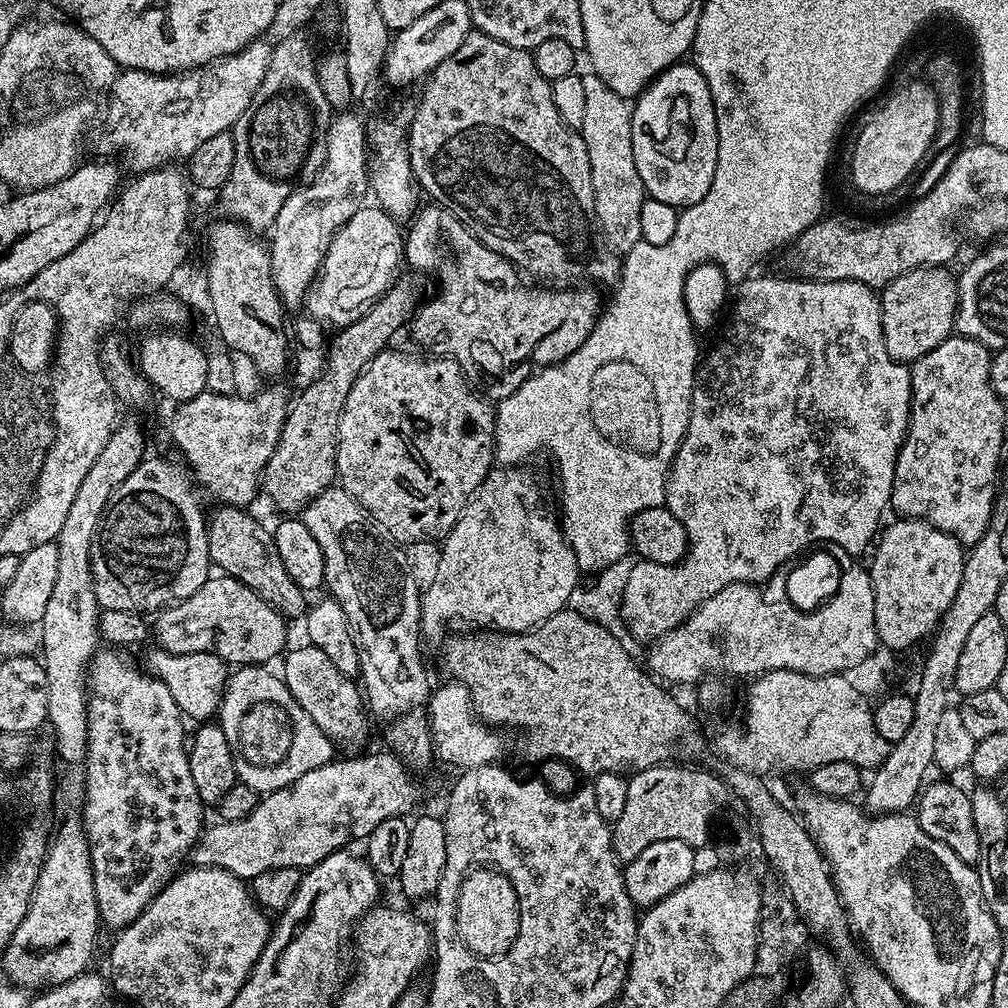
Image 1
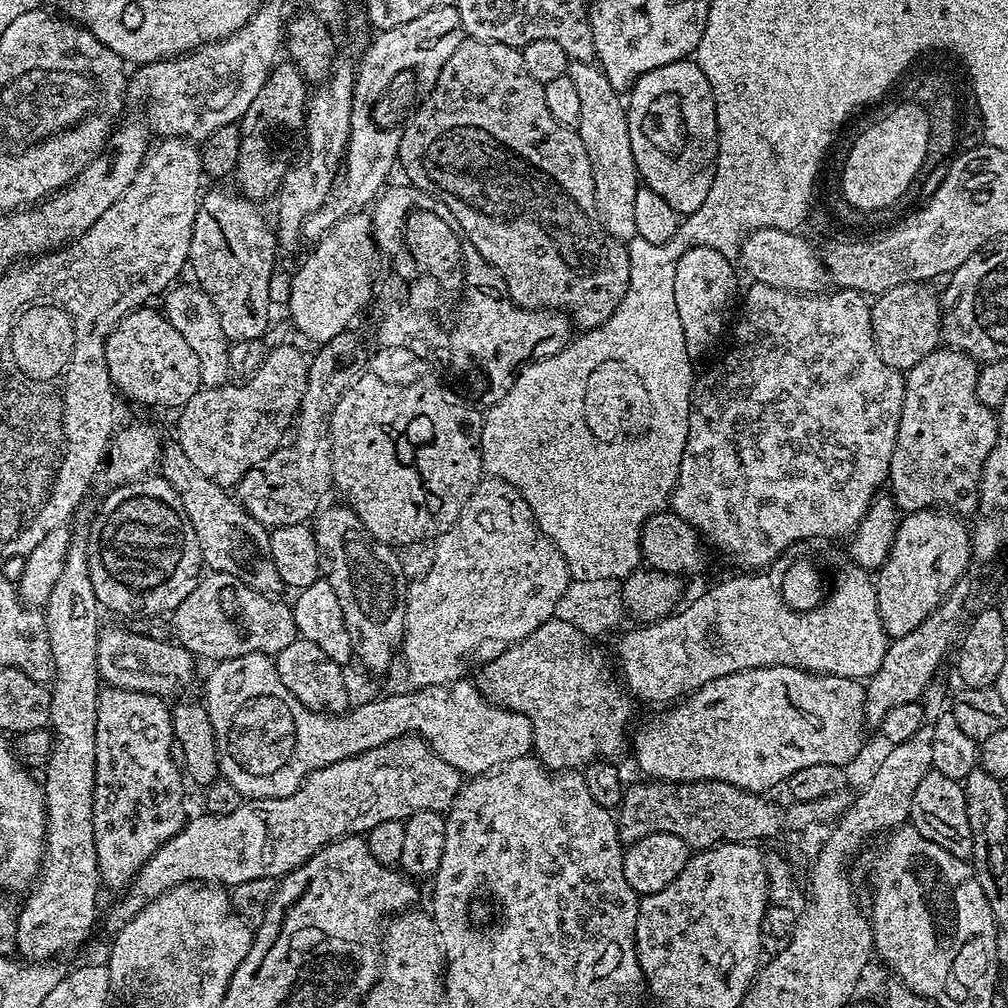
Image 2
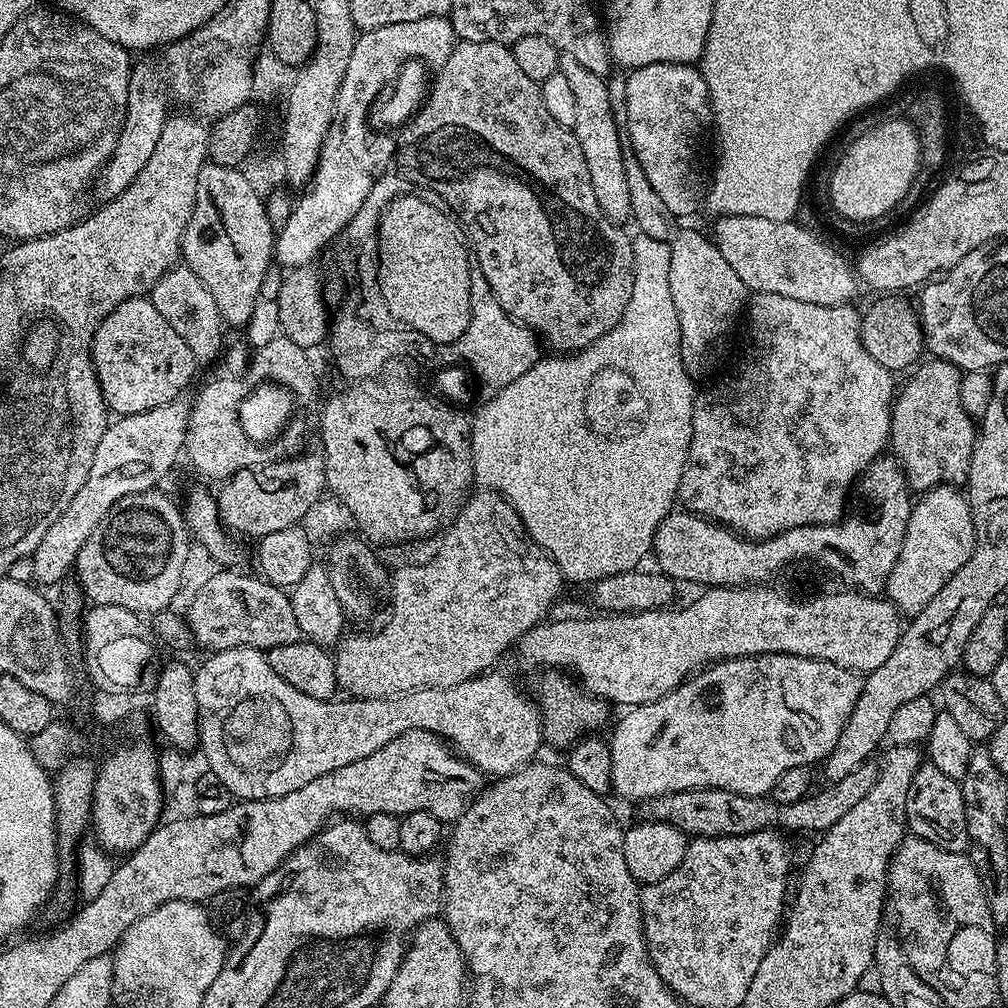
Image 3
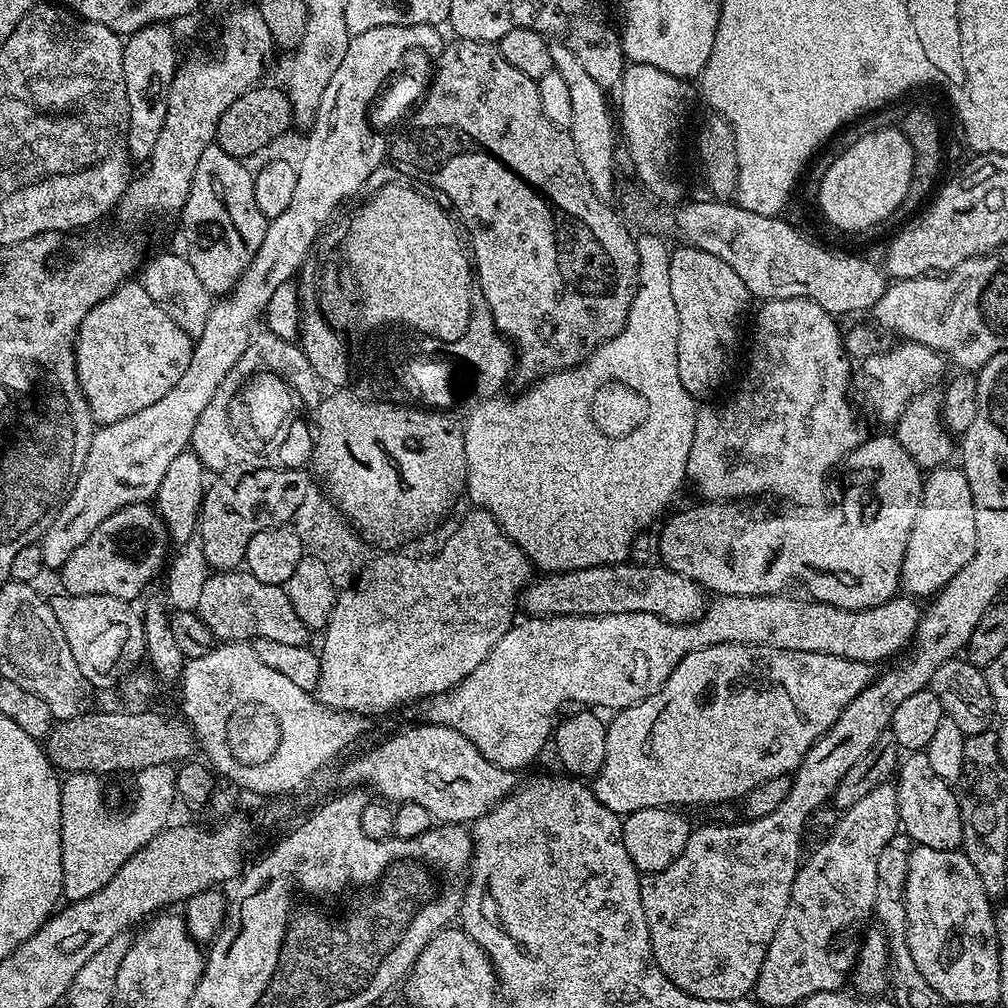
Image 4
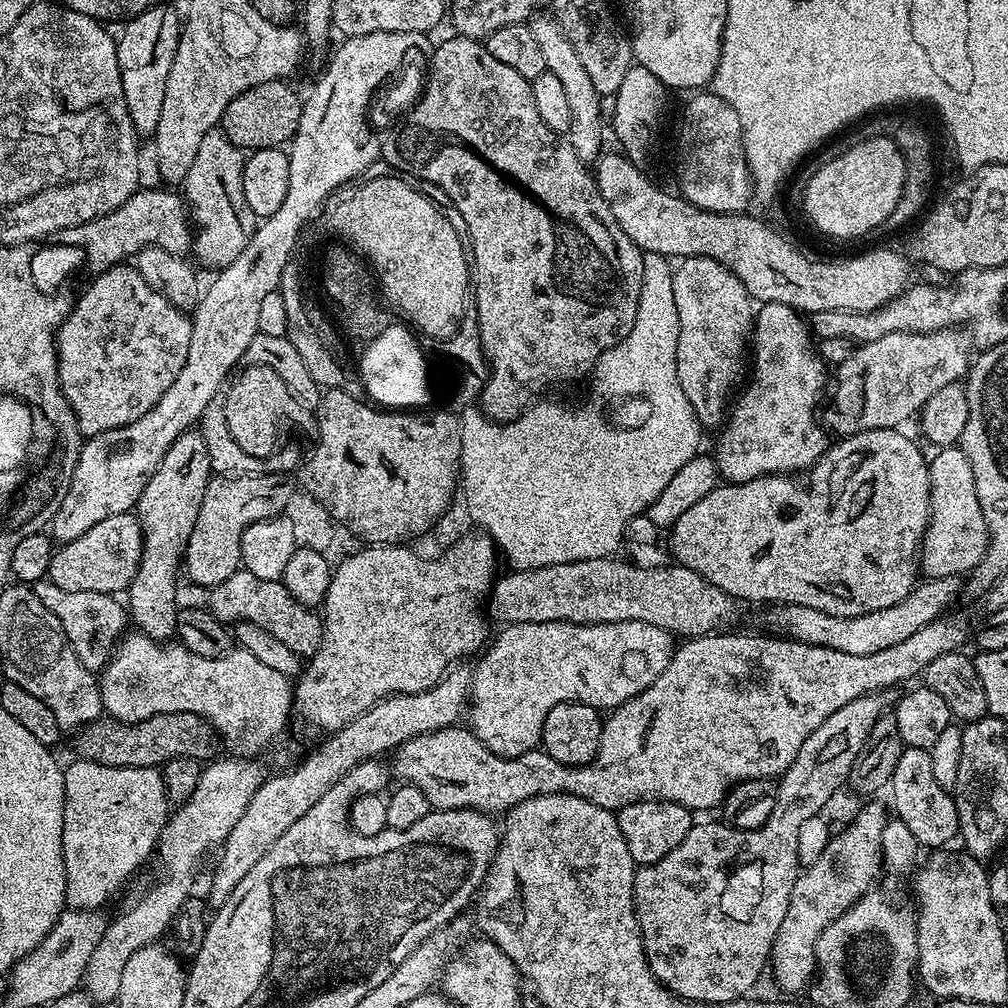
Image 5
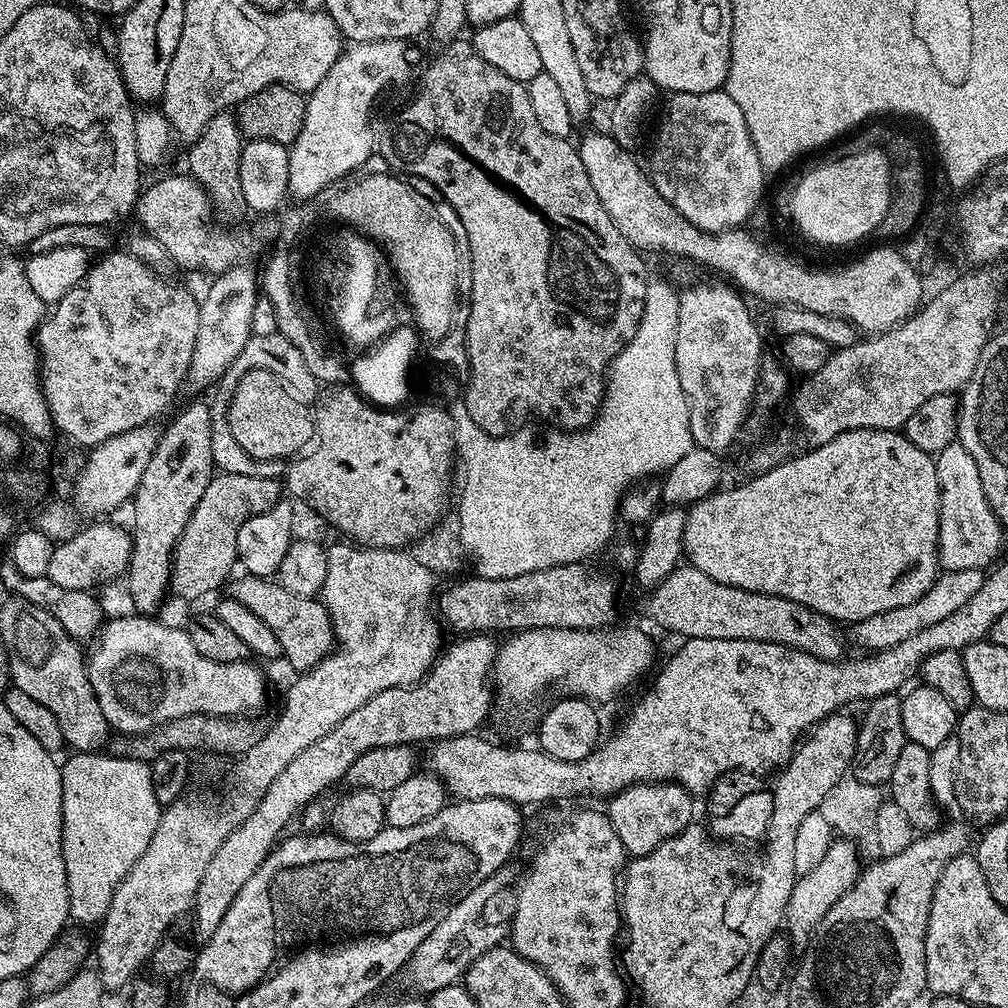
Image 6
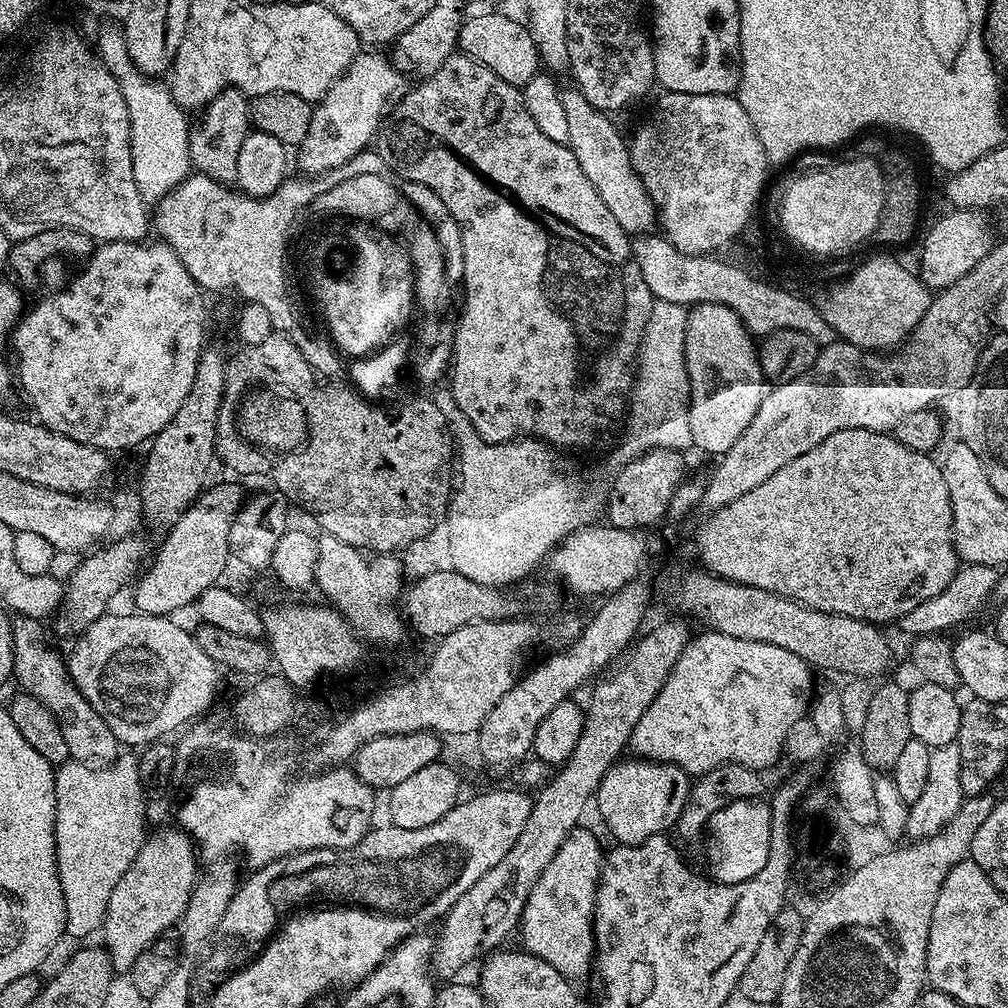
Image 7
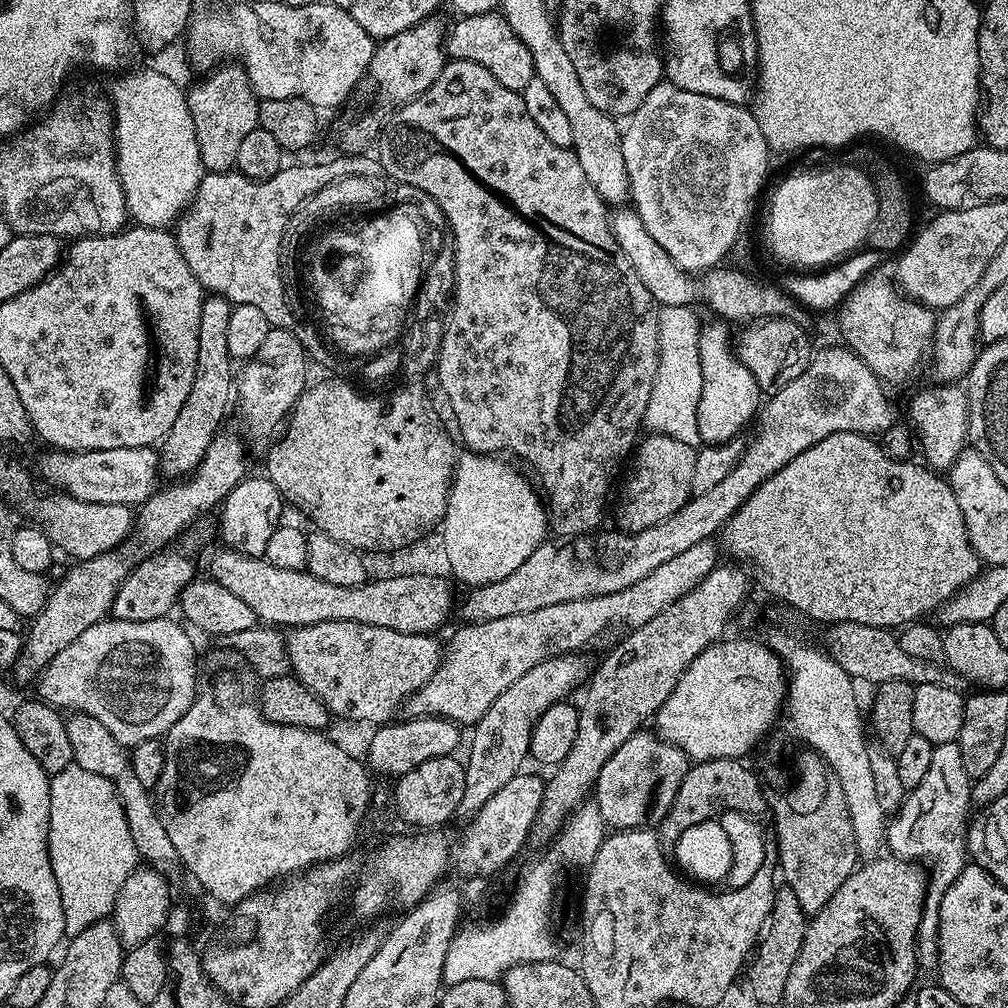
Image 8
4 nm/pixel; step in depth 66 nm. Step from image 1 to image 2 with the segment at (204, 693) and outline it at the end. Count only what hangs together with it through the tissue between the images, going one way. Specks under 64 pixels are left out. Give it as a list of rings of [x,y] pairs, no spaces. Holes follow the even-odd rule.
[[[105,627],[98,638],[98,670],[105,685],[135,692],[167,693],[167,688],[180,688],[192,680],[194,657],[175,642],[155,641],[132,631],[131,627]]]

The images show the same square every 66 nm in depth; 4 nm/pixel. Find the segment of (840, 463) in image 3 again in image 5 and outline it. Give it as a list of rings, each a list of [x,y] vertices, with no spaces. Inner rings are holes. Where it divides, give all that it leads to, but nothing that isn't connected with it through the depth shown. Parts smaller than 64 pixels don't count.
[[[785,304],[759,305],[750,335],[752,377],[736,405],[731,405],[714,451],[719,475],[727,483],[803,473],[830,447],[829,433],[818,415],[820,395],[826,392],[826,364],[811,339],[805,317],[795,308]]]

